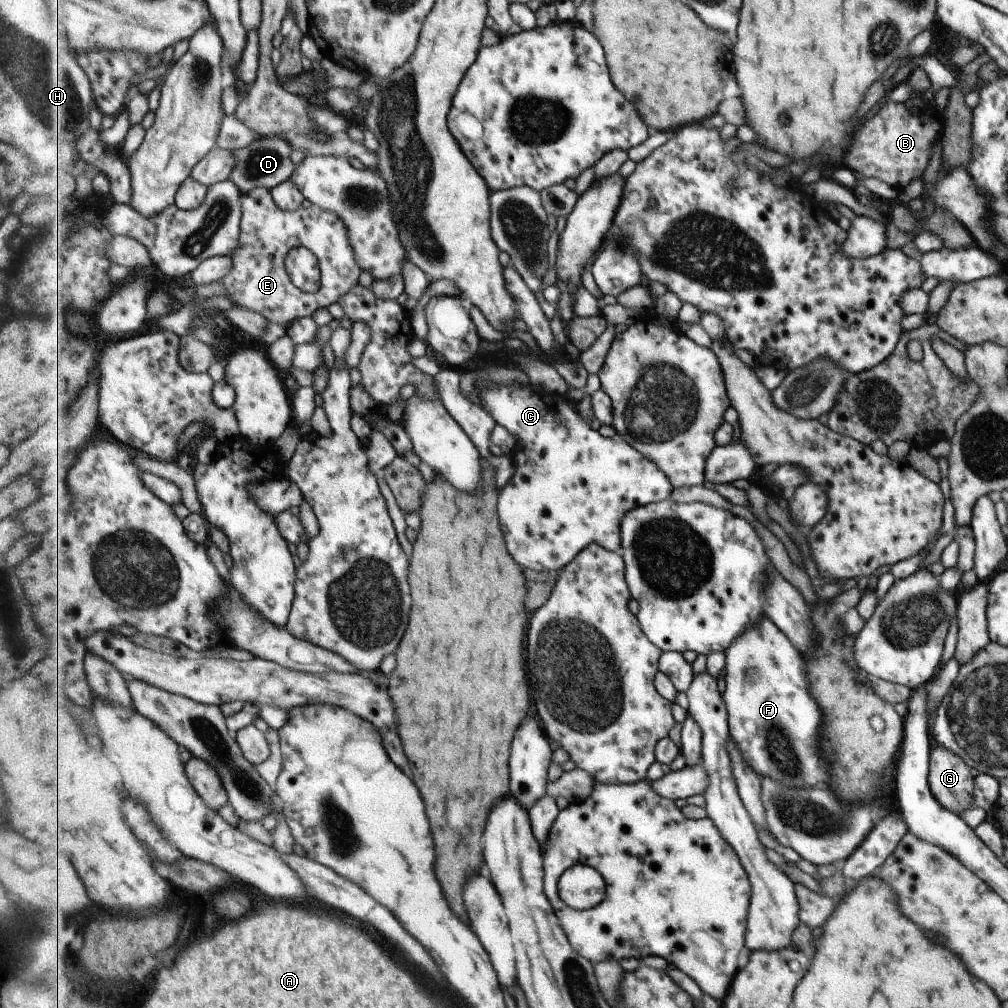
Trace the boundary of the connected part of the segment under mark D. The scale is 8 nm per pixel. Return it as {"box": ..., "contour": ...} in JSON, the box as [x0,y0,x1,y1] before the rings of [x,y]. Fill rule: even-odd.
{"box":[230,133,297,195],"contour":[[[283,133],[255,140],[247,148],[233,151],[235,160],[237,160],[237,166],[233,168],[230,179],[239,186],[242,195],[259,187],[265,189],[277,188],[279,184],[288,181],[295,170],[297,170],[296,164],[289,158],[291,152],[293,152],[293,148],[291,148],[289,140],[283,136]]]}

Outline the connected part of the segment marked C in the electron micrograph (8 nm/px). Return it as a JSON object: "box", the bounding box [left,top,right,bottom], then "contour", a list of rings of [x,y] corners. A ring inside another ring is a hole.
{"box":[477,382,673,572],"contour":[[[481,382],[477,384],[477,392],[487,412],[516,440],[512,454],[516,473],[499,496],[499,520],[503,522],[507,548],[521,566],[541,572],[560,571],[592,544],[620,552],[623,518],[635,507],[667,500],[673,494],[673,482],[651,459],[645,458],[631,443],[616,436],[605,438],[600,430],[593,430],[577,412],[576,402],[564,395],[518,383],[487,388]]]}

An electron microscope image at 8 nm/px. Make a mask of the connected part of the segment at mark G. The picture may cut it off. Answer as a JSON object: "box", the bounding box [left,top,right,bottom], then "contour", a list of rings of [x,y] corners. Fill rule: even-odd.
{"box":[928,743,973,816],"contour":[[[932,743],[928,764],[929,792],[941,808],[955,816],[973,808],[973,777],[960,756]]]}

